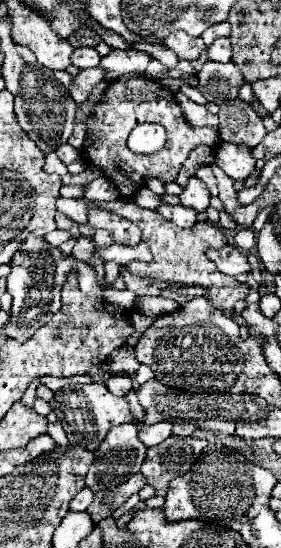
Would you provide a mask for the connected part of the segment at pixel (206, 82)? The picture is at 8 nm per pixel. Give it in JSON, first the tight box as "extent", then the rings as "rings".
{"extent":[196,60,244,104],"rings":[[[208,60],[196,74],[196,78],[198,78],[198,90],[204,94],[208,102],[214,104],[222,104],[236,98],[240,86],[244,84],[242,72],[234,60],[230,62]]]}

